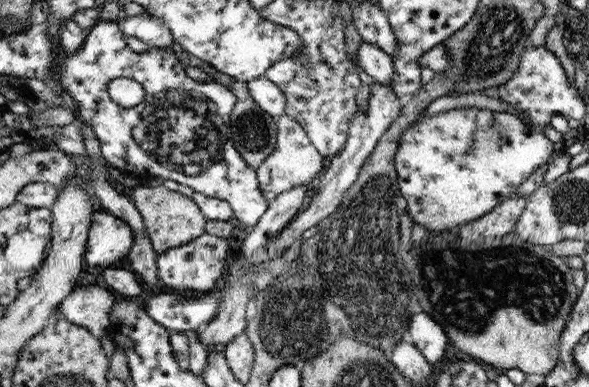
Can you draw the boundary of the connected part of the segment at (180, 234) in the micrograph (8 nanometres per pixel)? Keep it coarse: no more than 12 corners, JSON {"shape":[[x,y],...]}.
{"shape":[[142,182],[123,191],[157,254],[206,233],[186,195]]}

